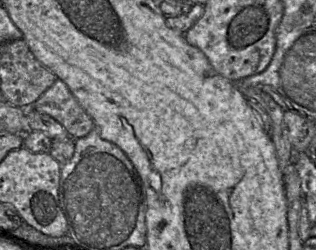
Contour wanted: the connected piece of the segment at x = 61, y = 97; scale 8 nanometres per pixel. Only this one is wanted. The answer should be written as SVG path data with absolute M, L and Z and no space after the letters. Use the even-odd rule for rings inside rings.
M56 79L31 107L54 118L74 139L86 136L95 127L91 117L60 79Z

